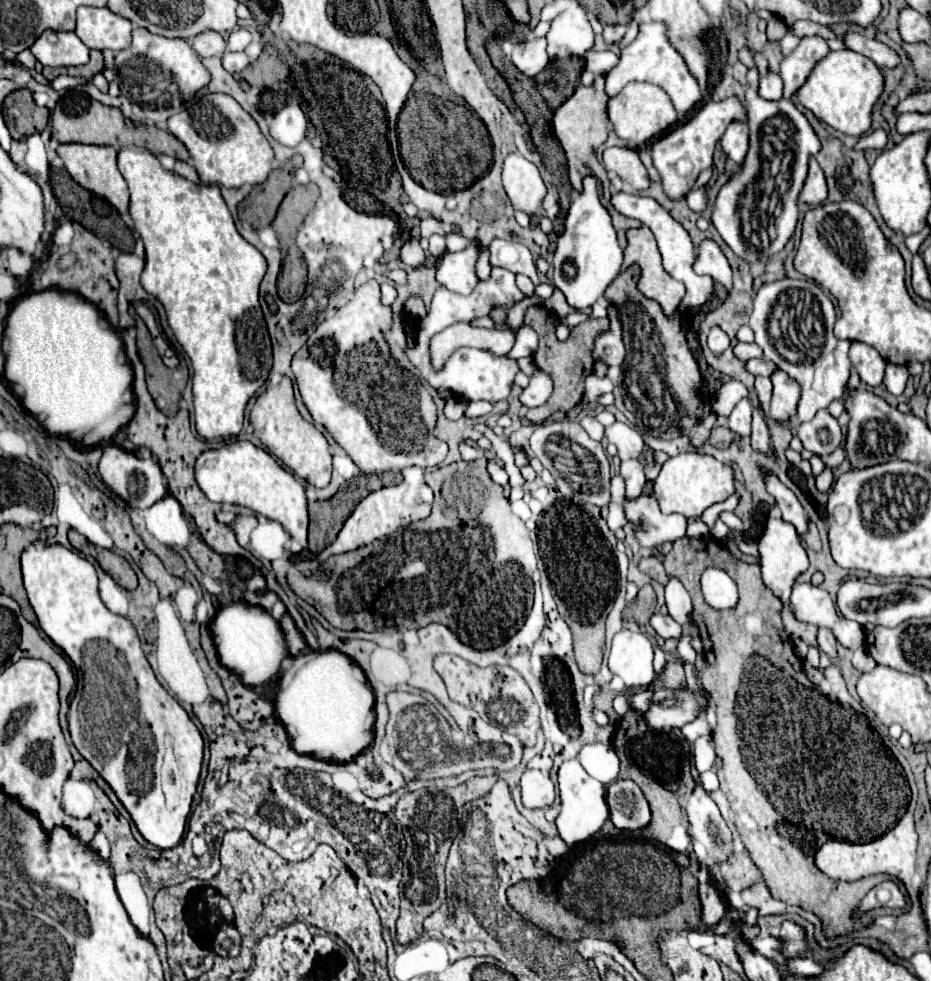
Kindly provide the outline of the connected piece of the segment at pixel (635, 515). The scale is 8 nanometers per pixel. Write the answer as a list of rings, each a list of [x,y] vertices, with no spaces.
[[[640,496],[624,504],[626,518],[638,528],[642,546],[656,548],[664,542],[674,542],[686,534],[688,520],[680,514],[662,514],[654,496]]]

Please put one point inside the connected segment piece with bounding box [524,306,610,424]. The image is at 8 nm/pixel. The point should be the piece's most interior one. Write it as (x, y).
(568, 363)

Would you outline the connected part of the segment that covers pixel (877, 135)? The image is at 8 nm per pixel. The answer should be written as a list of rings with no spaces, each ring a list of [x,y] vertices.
[[[876,130],[874,134],[870,134],[868,138],[860,138],[854,144],[854,150],[866,150],[866,148],[884,148],[888,142],[888,136],[884,130]]]

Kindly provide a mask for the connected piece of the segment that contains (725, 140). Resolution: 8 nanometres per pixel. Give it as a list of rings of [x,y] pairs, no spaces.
[[[730,124],[722,136],[722,150],[740,166],[748,152],[748,124]]]

